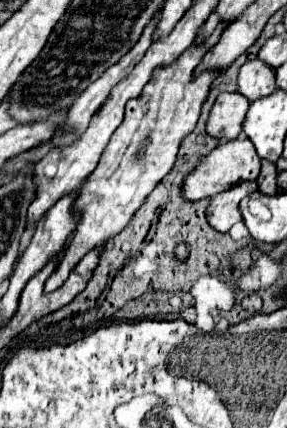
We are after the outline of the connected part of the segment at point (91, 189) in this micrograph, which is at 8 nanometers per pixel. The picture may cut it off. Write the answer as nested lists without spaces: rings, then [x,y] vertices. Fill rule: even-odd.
[[[222,23],[222,27],[218,27],[214,37],[202,43],[202,47],[190,47],[178,57],[178,61],[158,69],[158,73],[154,73],[154,79],[144,87],[142,95],[138,99],[128,101],[126,117],[118,127],[118,131],[114,133],[114,139],[110,139],[106,155],[102,155],[98,167],[86,177],[74,201],[72,213],[78,215],[80,219],[70,243],[64,247],[60,255],[56,271],[44,285],[48,293],[58,289],[68,279],[68,273],[78,265],[78,261],[86,253],[90,253],[92,249],[102,249],[108,241],[112,241],[112,237],[122,233],[130,225],[132,217],[142,207],[146,197],[152,193],[152,189],[172,169],[178,147],[182,139],[196,127],[202,103],[208,97],[212,81],[218,77],[218,73],[214,71],[204,71],[198,77],[194,77],[192,73],[206,55],[206,51],[218,43],[218,37],[226,25],[228,23]],[[142,143],[146,143],[142,159],[130,159],[130,155],[134,155],[134,151],[138,151]]]

